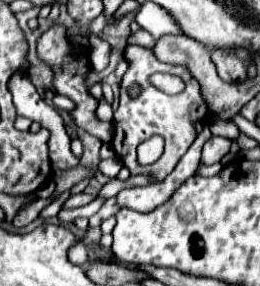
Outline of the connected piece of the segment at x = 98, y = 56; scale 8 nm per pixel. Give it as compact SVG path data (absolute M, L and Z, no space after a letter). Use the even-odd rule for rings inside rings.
M91 35L89 43L89 60L92 69L96 72L101 72L109 63L110 46L101 35Z

